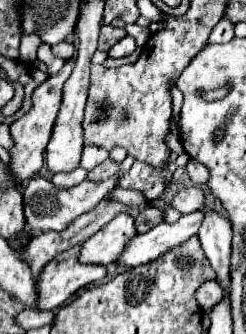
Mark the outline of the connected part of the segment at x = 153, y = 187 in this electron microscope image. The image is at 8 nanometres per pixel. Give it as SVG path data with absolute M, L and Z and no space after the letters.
M184 153L174 162L169 162L165 169L153 168L145 162L135 162L133 168L119 180L119 186L127 190L145 192L147 198L159 198L163 194L166 184L172 180L175 170L185 166L190 157Z

